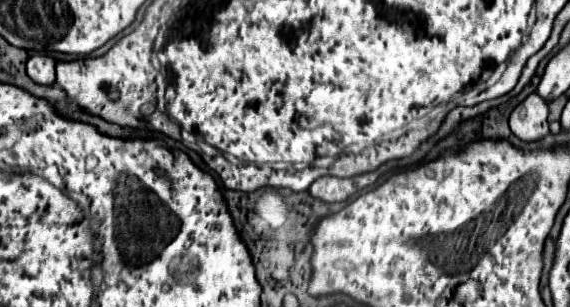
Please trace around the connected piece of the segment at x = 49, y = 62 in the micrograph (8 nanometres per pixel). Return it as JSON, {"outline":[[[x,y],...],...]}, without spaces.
{"outline":[[[47,55],[29,57],[27,75],[39,85],[51,85],[55,81],[55,59]]]}

